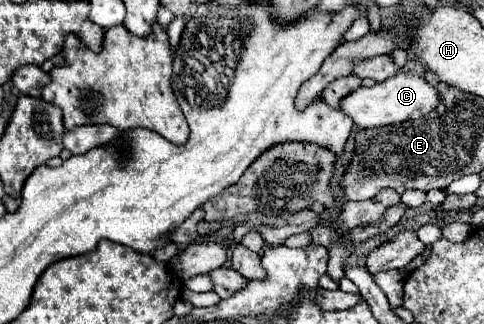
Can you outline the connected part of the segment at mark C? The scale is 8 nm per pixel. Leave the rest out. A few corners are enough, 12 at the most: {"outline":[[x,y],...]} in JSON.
{"outline":[[412,72],[340,100],[358,128],[422,118],[438,90]]}

